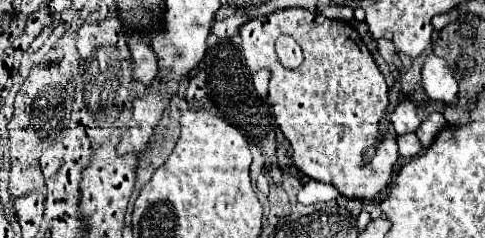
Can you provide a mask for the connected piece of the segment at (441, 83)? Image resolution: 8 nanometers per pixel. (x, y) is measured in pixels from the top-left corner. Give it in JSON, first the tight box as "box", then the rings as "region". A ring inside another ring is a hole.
{"box":[422,56,458,106],"region":[[[428,56],[422,66],[422,78],[424,78],[424,92],[430,100],[442,102],[444,106],[456,106],[458,104],[458,84],[446,66],[446,60],[438,56]]]}

